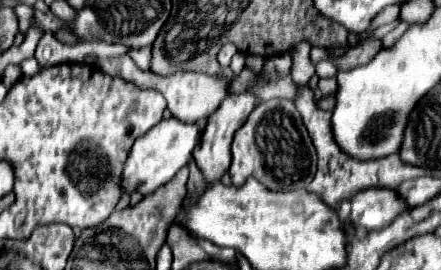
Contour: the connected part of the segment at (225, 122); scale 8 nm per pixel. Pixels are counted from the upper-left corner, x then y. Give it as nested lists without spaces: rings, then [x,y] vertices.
[[[242,92],[242,94],[234,94],[234,96],[228,96],[220,106],[218,110],[208,118],[206,122],[206,128],[202,132],[202,138],[200,138],[200,144],[196,146],[194,150],[194,160],[198,164],[198,168],[202,170],[206,182],[216,182],[222,178],[222,174],[230,168],[230,144],[232,144],[232,138],[234,138],[234,132],[246,122],[246,116],[250,116],[250,112],[256,108],[258,100],[252,92]]]

